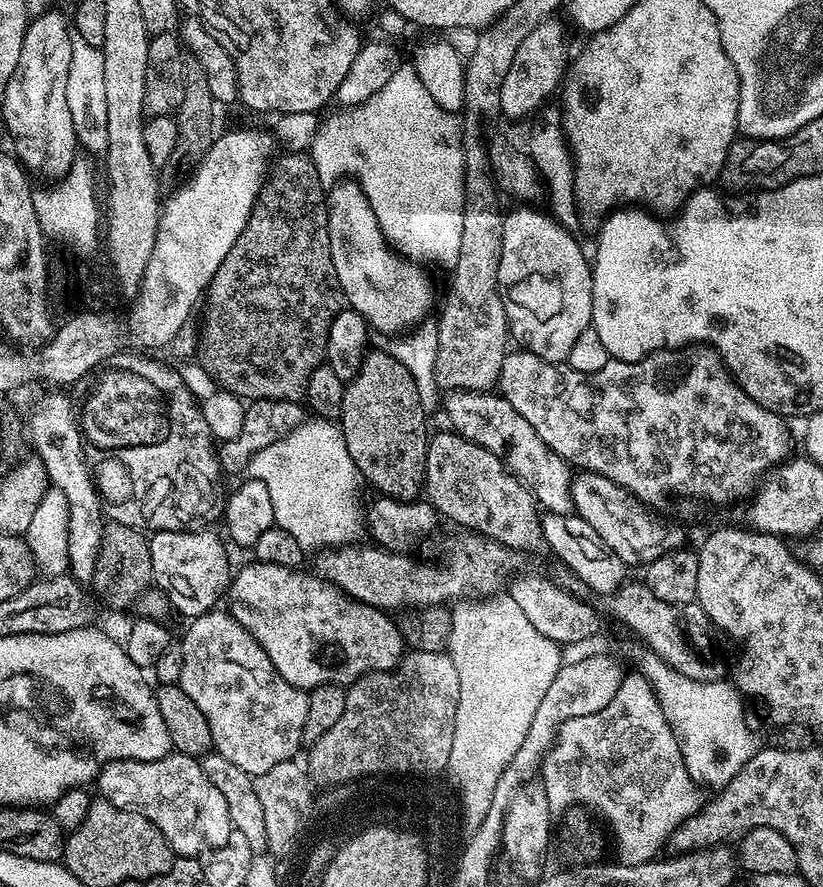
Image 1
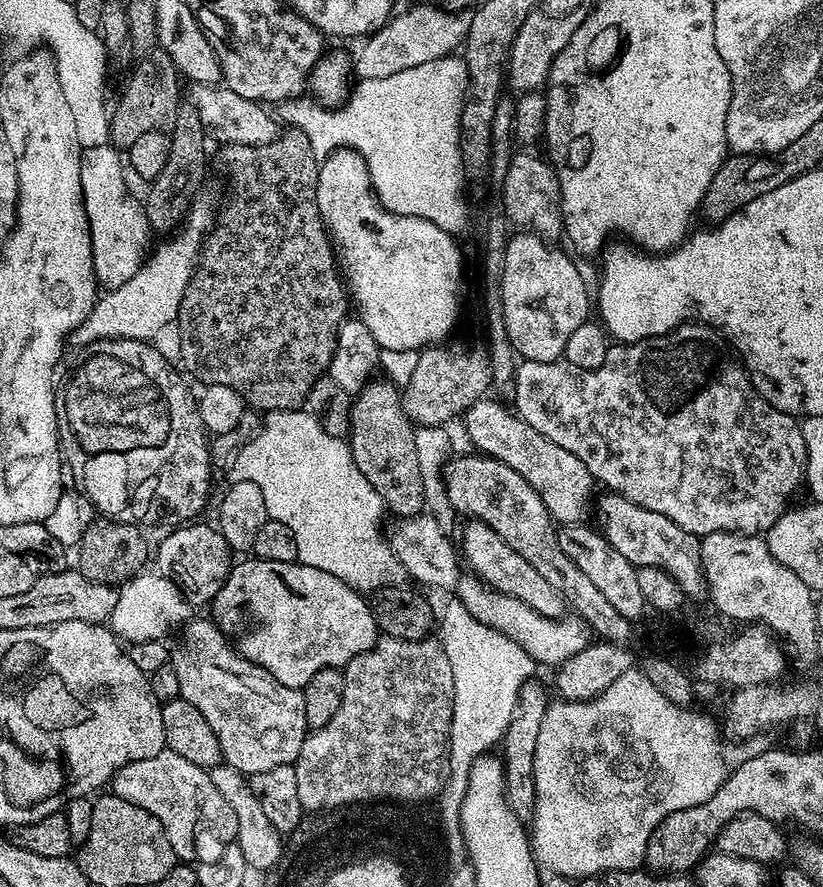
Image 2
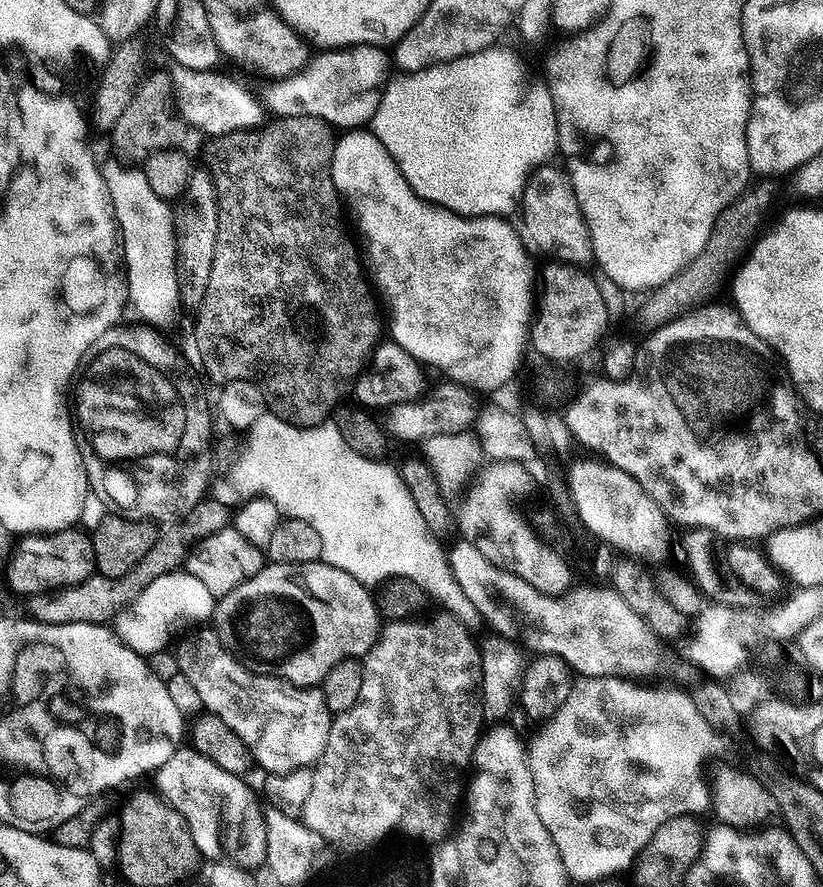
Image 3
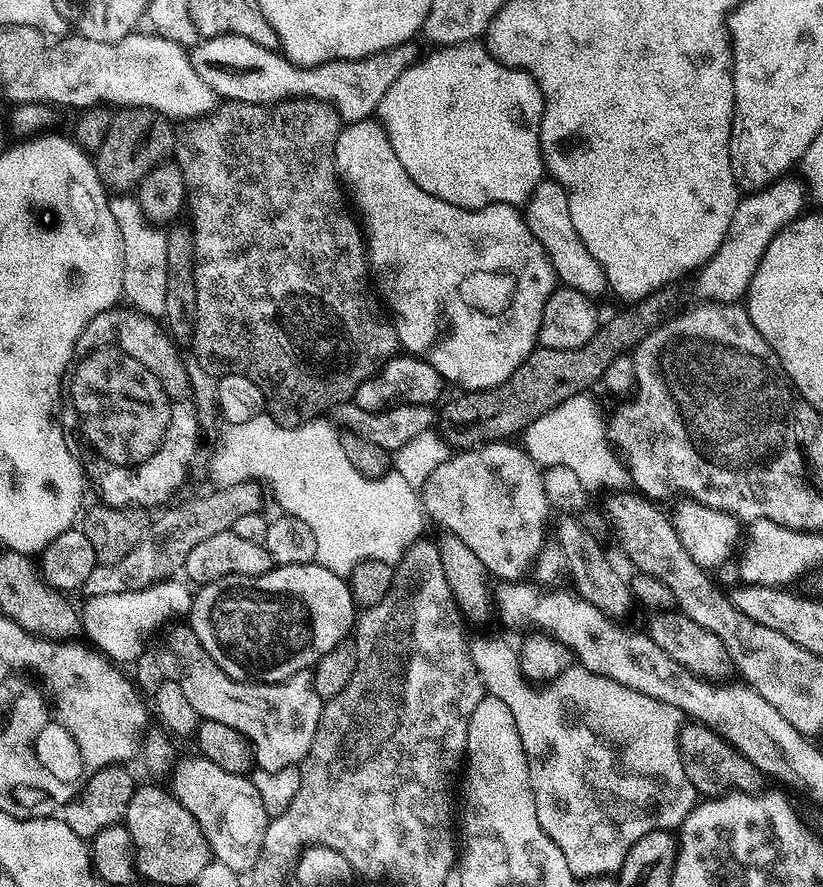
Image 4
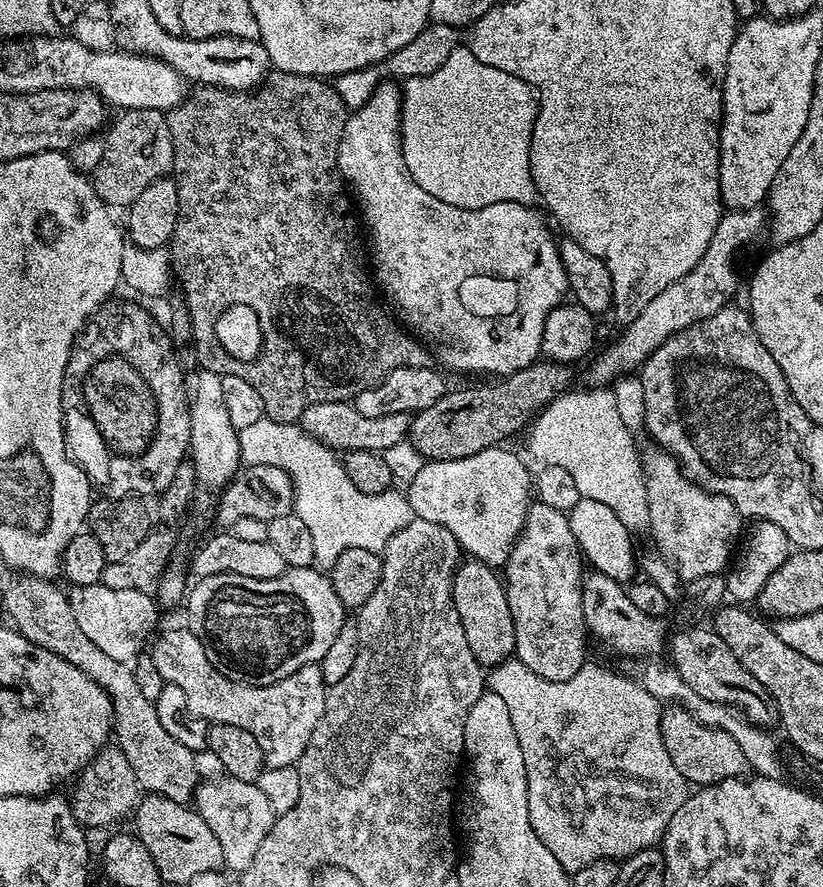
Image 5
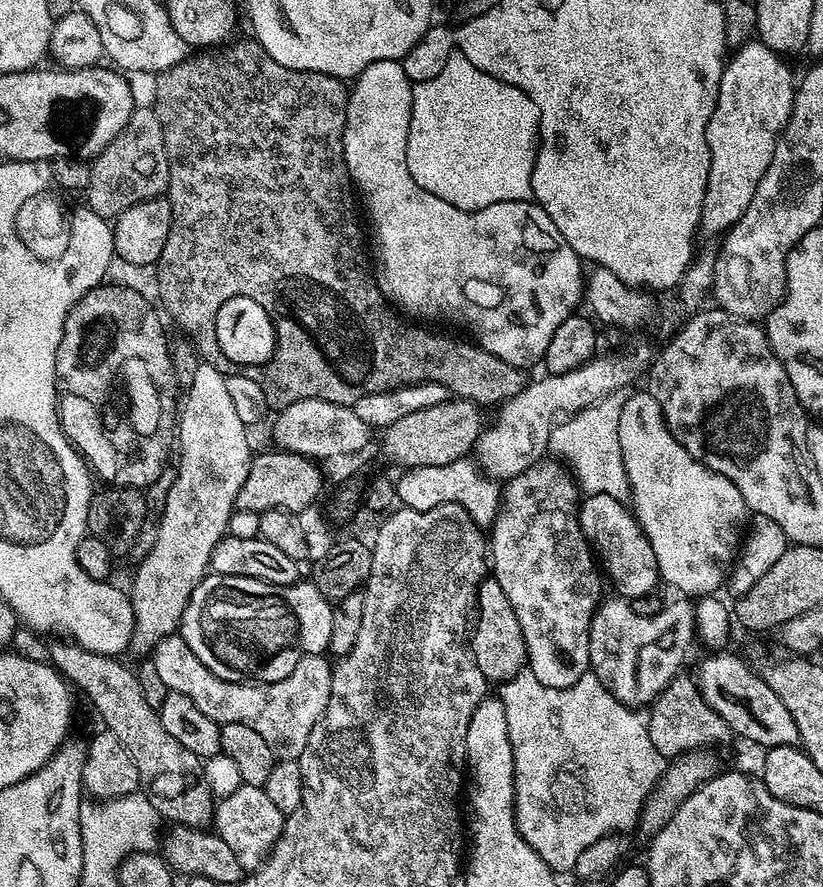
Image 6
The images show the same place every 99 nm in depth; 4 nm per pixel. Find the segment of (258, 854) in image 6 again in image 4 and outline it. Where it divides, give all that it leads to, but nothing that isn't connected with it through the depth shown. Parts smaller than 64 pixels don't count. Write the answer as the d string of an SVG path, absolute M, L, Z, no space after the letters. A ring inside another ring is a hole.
M190 756L178 761L173 770L170 770L169 778L168 786L172 795L194 816L213 859L251 870L262 849L262 840L270 819L251 779L248 776L230 774L222 770L222 766L214 766L214 762L200 764L200 756Z

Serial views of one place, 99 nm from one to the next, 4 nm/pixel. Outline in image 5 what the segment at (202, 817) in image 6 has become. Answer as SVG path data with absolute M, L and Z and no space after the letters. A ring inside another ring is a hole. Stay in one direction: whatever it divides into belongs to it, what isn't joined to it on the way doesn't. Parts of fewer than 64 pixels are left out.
M12 574L12 577L4 584L4 608L8 611L9 618L13 620L9 621L16 631L21 632L30 642L34 642L34 646L42 646L50 650L50 654L58 654L58 658L70 662L72 666L78 666L82 674L86 674L99 688L104 689L104 693L112 700L115 743L122 750L122 754L126 754L130 766L134 766L134 774L141 789L148 794L165 796L179 804L191 805L202 780L200 768L196 765L197 753L187 749L162 726L155 703L142 694L133 669L125 661L110 658L110 654L102 654L102 650L94 646L90 638L86 638L82 626L78 626L78 618L72 609L71 599L66 592L64 596L63 590L58 585L52 583L56 582L39 576Z

